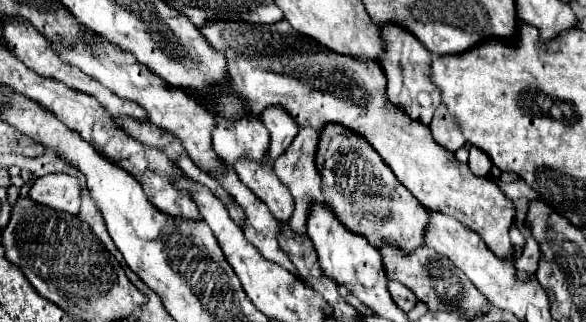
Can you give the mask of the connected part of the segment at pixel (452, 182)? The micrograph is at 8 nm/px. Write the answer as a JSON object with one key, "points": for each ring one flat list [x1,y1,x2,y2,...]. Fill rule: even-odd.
{"points":[[281,20,277,24,251,24,251,22,209,22,201,28,207,42,223,52,227,56,227,68,229,68,229,82,219,86,209,86,207,94,219,96,225,90,237,92,241,98,247,100,247,106,253,116,259,116,267,106,283,106,293,120,303,126,313,126,315,130,323,130,327,124,339,124,355,134,361,134,375,152,383,158,383,162,391,168,395,178,427,208,433,212,441,212,447,216,457,218,471,230,475,230,487,248,497,258,513,258,515,248,509,240,509,228,515,222,515,204,509,200,501,188,487,176,475,176,467,164,461,164,449,150,443,146,437,146,437,142,431,136,429,126,421,126,421,122,413,122,403,110,397,110,385,94,385,74,377,62,359,62,351,56,343,56,337,52,331,52,329,48,309,40,307,36,301,36,295,32,287,20]]}

